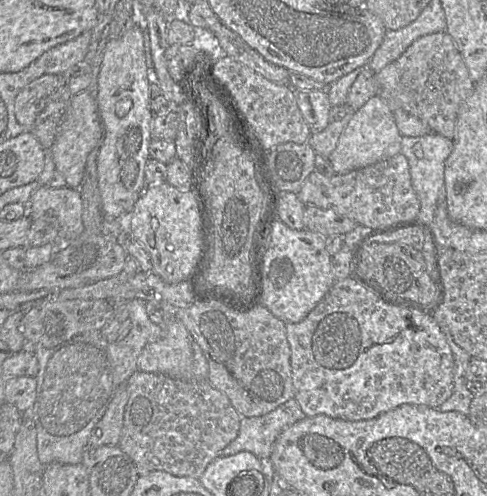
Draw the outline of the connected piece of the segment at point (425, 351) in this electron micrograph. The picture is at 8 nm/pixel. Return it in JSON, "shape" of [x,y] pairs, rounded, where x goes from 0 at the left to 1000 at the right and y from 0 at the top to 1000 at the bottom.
{"shape":[[[723,554],[702,565],[690,565],[674,591],[624,645],[612,651],[587,651],[587,679],[598,704],[604,802],[628,841],[669,837],[710,849],[758,847],[830,815],[899,823],[928,796],[932,782],[932,720],[914,673],[895,645],[830,613],[807,613],[789,607],[766,587],[731,567]]]}

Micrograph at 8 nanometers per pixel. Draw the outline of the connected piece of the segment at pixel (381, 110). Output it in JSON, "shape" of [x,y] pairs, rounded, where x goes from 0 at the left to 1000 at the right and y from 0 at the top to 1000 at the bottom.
{"shape":[[[778,190],[762,196],[727,232],[702,264],[688,300],[674,317],[690,351],[725,343],[799,321],[823,304],[823,272],[813,254],[797,208]]]}

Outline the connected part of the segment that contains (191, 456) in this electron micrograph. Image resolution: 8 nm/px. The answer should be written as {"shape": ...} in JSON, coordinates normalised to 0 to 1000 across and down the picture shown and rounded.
{"shape":[[[281,746],[263,764],[259,782],[263,810],[242,897],[275,931],[285,958],[339,950],[355,960],[409,966],[427,935],[489,877],[495,839],[468,800],[427,768],[384,768]]]}

